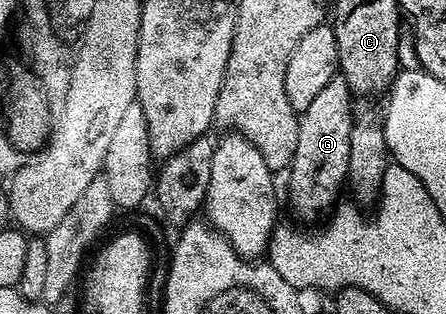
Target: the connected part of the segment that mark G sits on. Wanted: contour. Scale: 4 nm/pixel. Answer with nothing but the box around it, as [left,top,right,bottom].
[286,76,353,222]

